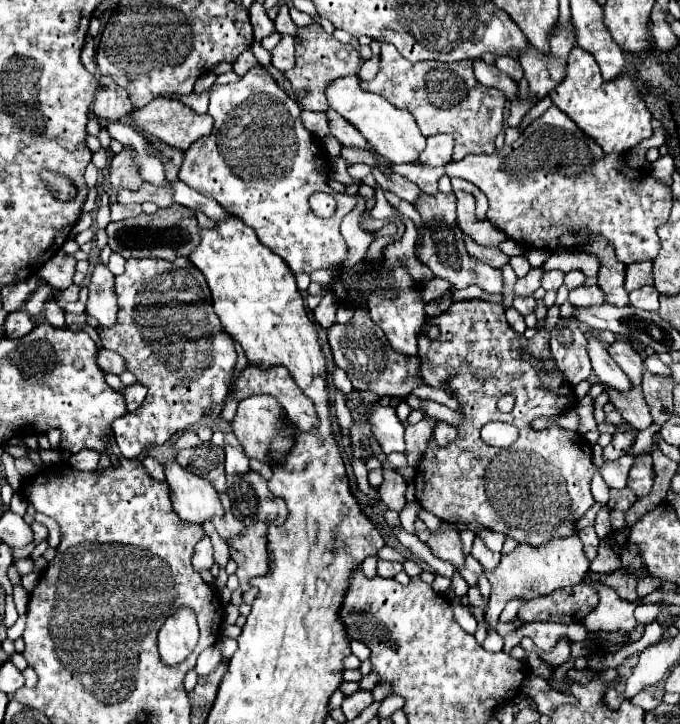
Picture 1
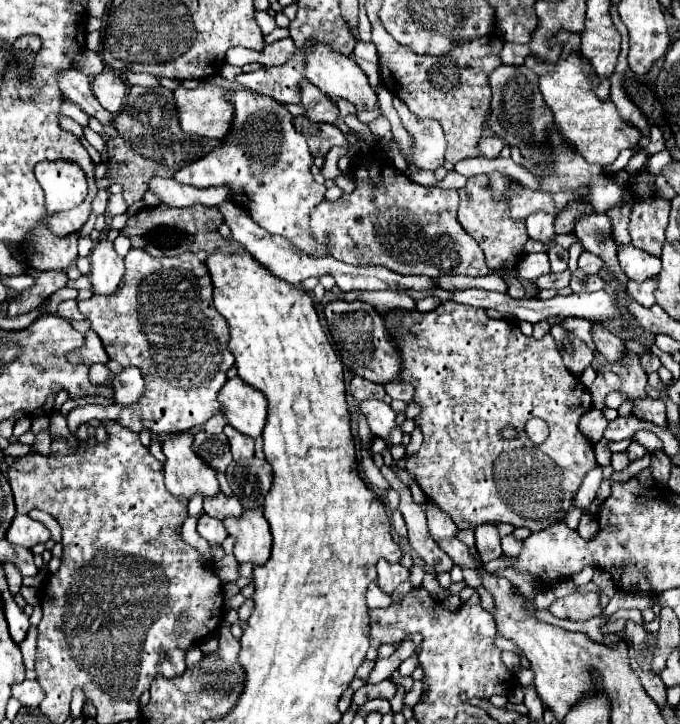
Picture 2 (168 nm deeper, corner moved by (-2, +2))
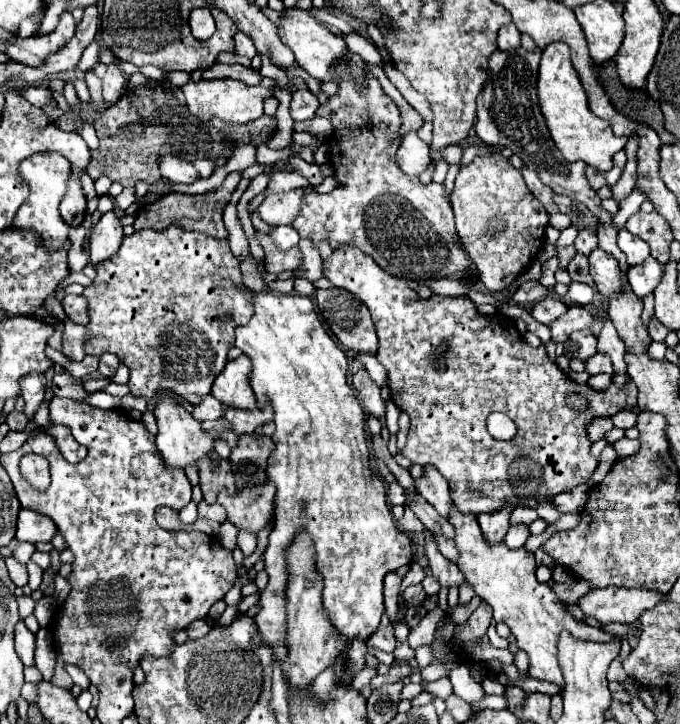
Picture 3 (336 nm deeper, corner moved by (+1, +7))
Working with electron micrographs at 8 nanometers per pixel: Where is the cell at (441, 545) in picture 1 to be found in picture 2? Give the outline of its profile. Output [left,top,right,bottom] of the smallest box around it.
[427,501,457,543]

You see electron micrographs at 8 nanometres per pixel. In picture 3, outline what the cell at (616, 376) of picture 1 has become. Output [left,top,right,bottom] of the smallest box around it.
[530,296,568,324]

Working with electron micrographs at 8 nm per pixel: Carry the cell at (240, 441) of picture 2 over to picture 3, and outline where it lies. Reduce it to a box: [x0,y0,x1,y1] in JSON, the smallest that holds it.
[224,406,272,434]

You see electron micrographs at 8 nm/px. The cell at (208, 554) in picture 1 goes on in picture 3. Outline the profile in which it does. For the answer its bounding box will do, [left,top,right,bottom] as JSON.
[198,500,226,522]

